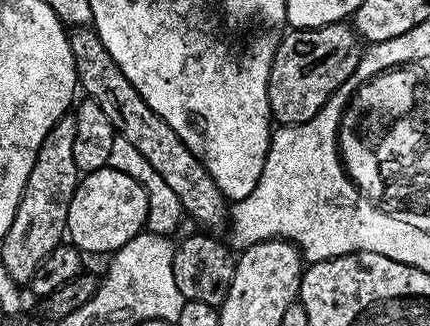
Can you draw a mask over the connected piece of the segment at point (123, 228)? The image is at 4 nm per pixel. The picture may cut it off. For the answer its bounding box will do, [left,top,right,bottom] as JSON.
[66,166,148,256]

